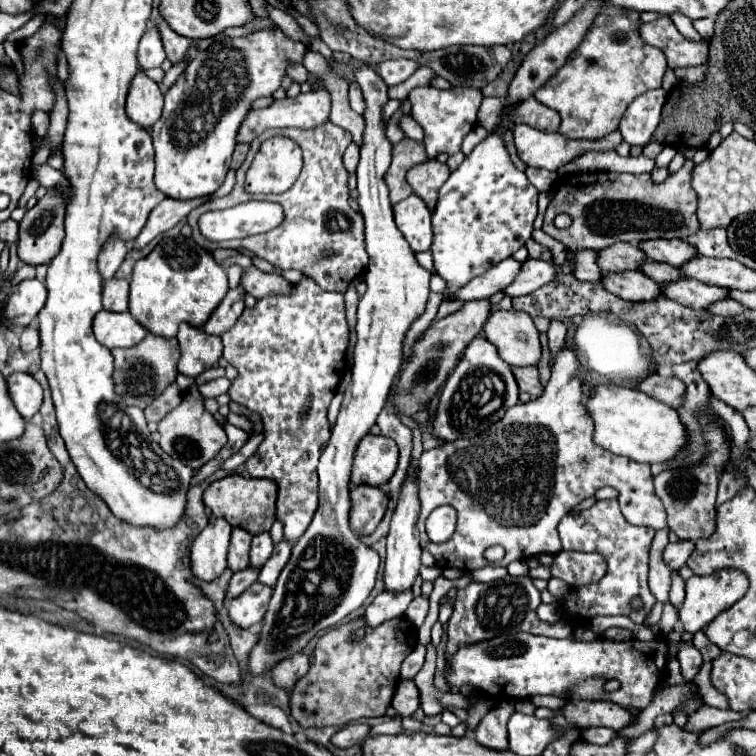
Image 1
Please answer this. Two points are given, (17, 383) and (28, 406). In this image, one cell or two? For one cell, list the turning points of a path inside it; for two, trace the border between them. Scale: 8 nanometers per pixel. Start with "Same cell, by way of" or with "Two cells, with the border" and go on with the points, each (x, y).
Same cell, by way of (25, 395)

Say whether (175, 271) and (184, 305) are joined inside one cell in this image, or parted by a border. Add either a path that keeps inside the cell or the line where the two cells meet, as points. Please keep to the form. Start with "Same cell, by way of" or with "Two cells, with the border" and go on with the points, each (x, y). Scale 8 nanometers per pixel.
Same cell, by way of (183, 289)

